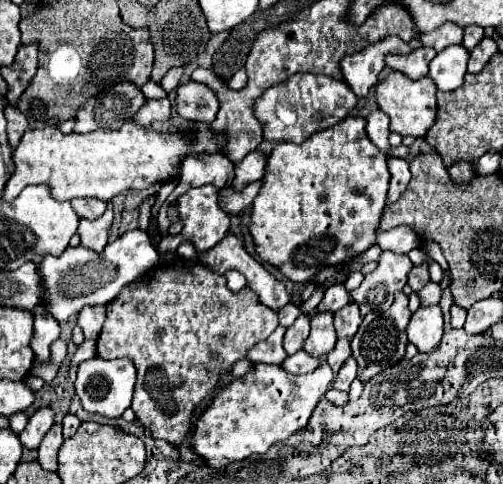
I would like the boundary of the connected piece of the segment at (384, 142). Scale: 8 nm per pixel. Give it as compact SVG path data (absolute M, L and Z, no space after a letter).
M376 109L366 117L366 133L376 147L380 147L382 151L388 151L390 129L388 129L388 115L384 111Z

